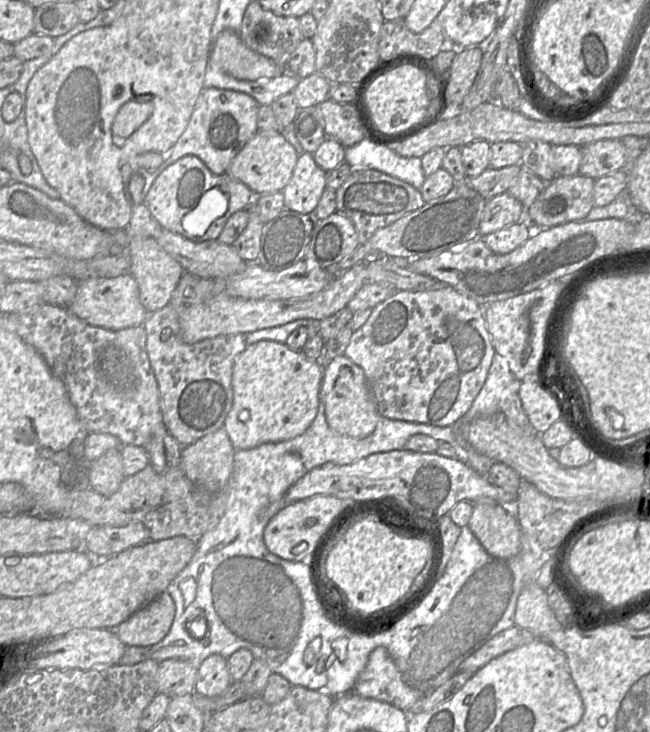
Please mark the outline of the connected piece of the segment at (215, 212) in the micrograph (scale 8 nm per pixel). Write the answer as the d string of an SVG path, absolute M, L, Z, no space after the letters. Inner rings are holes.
M219 188L206 191L197 206L182 218L182 227L188 239L200 238L208 227L228 209L228 197Z

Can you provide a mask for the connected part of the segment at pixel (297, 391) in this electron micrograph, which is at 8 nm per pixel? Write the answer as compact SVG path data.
M261 340L253 344L247 345L246 349L237 355L233 364L232 372L232 389L233 389L233 405L228 413L223 427L235 450L245 450L255 448L264 443L278 443L293 439L303 434L312 424L319 406L319 392L323 378L324 369L317 361L311 361L306 358L301 351L292 350L285 343L271 340Z

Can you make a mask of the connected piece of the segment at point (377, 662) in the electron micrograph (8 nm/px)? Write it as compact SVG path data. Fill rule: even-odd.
M385 647L375 648L369 655L367 664L359 674L352 692L364 698L371 698L392 704L411 715L411 709L417 706L425 693L409 687L403 680L399 669Z

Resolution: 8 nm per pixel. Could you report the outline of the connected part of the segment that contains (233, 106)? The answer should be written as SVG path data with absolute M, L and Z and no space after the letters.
M203 88L187 127L159 165L159 173L187 155L198 157L215 175L226 173L233 158L258 132L258 109L259 104L245 93L218 88Z

